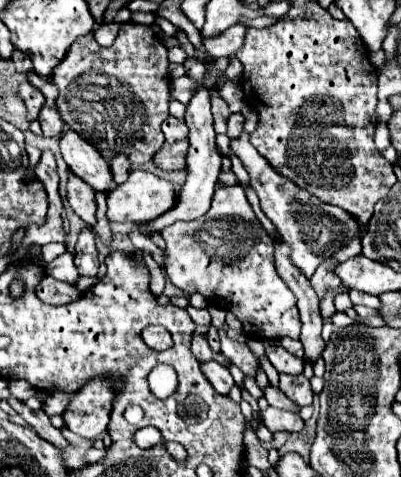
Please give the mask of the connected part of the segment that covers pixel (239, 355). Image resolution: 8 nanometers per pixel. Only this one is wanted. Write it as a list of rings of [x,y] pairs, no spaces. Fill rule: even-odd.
[[[217,329],[217,335],[219,335],[219,341],[221,341],[221,353],[233,363],[237,365],[245,375],[257,375],[257,369],[259,369],[259,361],[257,357],[249,351],[249,347],[245,343],[239,343],[239,341],[233,341],[225,335],[225,329]]]

